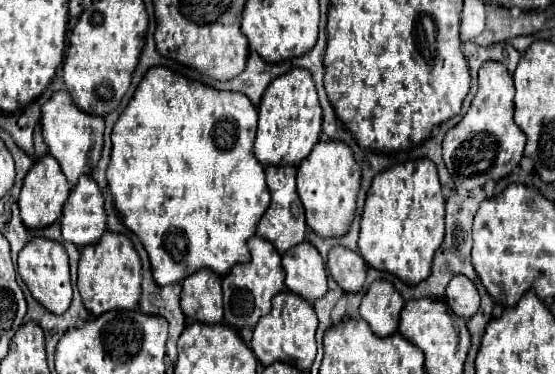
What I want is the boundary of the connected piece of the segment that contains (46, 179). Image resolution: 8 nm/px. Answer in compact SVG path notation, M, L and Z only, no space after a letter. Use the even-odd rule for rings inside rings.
M44 155L42 159L38 159L32 165L32 169L24 177L22 193L20 193L20 199L18 199L20 217L22 217L24 225L30 227L30 229L44 229L44 227L56 223L62 215L62 207L64 207L68 195L70 195L70 185L66 181L58 161L52 155Z

